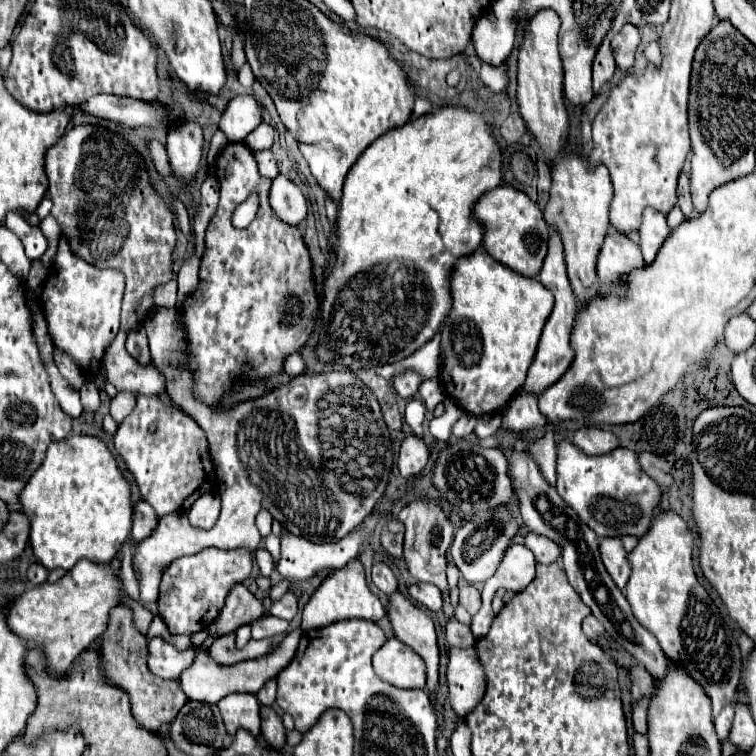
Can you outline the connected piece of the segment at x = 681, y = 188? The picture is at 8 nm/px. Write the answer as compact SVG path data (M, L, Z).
M682 173L678 179L678 205L686 217L692 215L692 201L690 201L690 189L688 189L688 177Z

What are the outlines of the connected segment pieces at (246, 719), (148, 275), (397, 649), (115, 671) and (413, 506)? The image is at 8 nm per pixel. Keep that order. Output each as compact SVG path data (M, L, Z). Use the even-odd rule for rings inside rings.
M232 693L218 703L226 731L234 737L238 729L246 729L254 737L260 737L260 703L254 695Z
M76 125L70 131L60 137L58 143L54 143L46 153L46 175L48 175L48 193L52 197L52 215L58 219L62 233L68 237L72 251L100 267L114 267L120 269L126 277L126 291L122 301L122 329L118 331L118 337L114 337L114 343L106 347L106 369L108 369L108 381L118 391L132 391L142 395L160 395L166 389L166 381L158 367L142 367L138 361L134 361L126 353L126 333L130 329L142 327L142 321L154 311L154 289L166 281L172 279L172 251L176 247L176 229L174 229L174 213L164 201L164 197L154 189L148 167L142 159L142 155L126 141L122 135L114 129L102 127L102 125Z
M396 637L388 639L384 647L372 657L374 671L380 679L402 687L402 689L422 689L426 685L424 661L408 645L400 643Z
M128 603L118 605L110 613L108 629L104 631L102 639L98 639L98 645L102 649L102 663L106 665L106 677L122 687L130 695L132 703L132 715L148 731L158 731L162 725L174 721L182 705L186 705L186 695L182 693L182 687L178 681L166 681L150 673L146 665L146 637L136 629L132 621L132 607Z
M428 495L414 499L412 503L408 503L400 513L398 519L404 523L406 533L404 533L404 557L406 557L406 565L412 577L416 577L418 581L428 581L434 583L441 592L448 589L446 583L446 551L452 545L452 537L454 537L454 529L450 519L446 517L442 505L434 499L430 499Z

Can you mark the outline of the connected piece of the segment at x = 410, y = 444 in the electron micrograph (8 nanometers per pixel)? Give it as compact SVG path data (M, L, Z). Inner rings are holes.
M410 435L402 441L402 449L400 449L400 457L398 457L398 469L400 475L404 479L410 479L412 475L420 473L430 461L428 455L428 447L424 445L424 441L416 435Z

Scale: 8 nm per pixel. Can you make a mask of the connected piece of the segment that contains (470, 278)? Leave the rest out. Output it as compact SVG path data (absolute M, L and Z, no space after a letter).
M484 249L462 257L452 273L452 311L440 327L442 333L442 373L446 393L456 399L456 403L476 417L486 413L500 413L512 395L522 387L526 371L536 355L536 347L544 329L546 319L552 313L554 295L536 279L522 277L506 265L492 259Z

